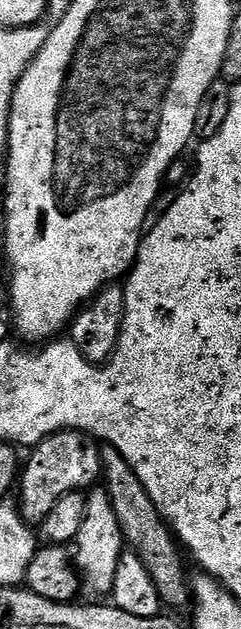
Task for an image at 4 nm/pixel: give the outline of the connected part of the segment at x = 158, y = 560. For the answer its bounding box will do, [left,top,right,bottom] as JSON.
[100,444,189,606]

